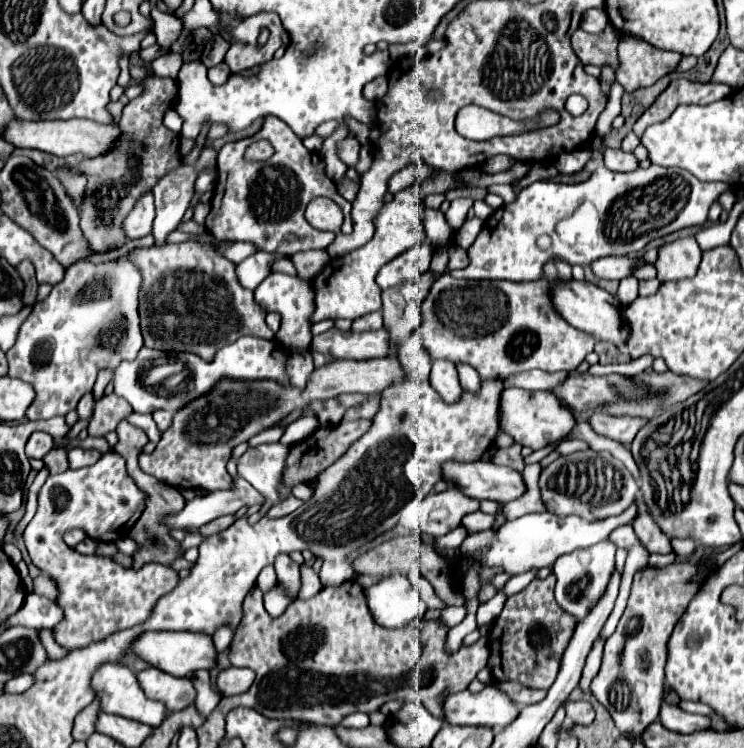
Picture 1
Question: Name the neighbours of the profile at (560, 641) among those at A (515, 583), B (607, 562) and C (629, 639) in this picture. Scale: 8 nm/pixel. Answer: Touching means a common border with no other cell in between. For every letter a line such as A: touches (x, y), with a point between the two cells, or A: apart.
A: touches (522, 588)
B: touches (557, 601)
C: apart

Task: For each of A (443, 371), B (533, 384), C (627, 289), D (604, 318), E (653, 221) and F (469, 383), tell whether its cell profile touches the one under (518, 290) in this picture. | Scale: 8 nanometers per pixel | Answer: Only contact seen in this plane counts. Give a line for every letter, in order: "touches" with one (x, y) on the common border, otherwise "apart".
A: touches (445, 359)
B: touches (536, 369)
C: apart
D: touches (564, 318)
E: touches (494, 279)
F: touches (472, 367)

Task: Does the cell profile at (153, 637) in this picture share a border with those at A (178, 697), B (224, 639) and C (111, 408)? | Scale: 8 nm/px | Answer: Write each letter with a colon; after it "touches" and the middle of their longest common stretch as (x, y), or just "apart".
A: touches (169, 674)
B: touches (214, 645)
C: apart

